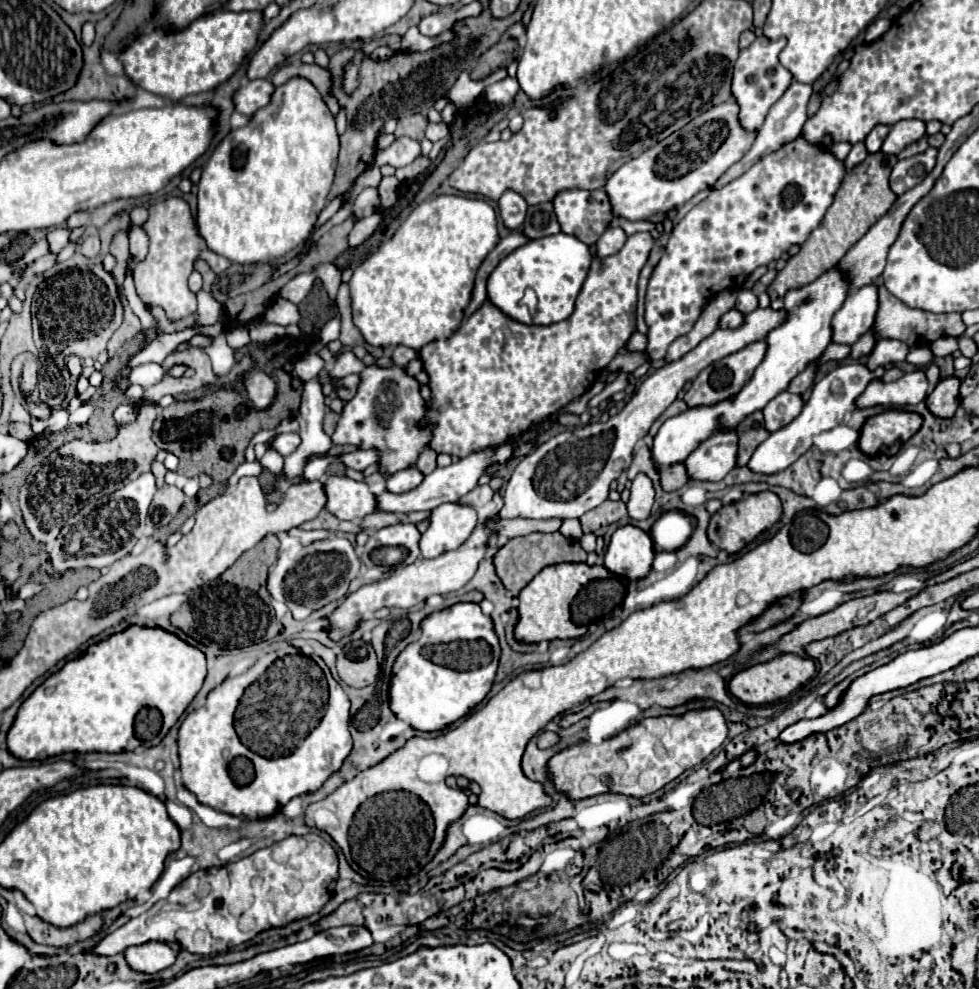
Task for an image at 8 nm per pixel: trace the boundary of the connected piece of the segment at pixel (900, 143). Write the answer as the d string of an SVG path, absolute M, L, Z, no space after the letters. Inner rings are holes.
M904 119L890 127L888 137L884 139L882 151L898 155L906 145L922 139L926 135L926 123L920 119Z

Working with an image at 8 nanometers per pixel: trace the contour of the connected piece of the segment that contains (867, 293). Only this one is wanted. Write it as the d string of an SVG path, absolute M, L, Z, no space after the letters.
M864 285L856 293L852 291L842 309L832 319L832 341L852 345L860 335L872 329L878 309L878 285Z

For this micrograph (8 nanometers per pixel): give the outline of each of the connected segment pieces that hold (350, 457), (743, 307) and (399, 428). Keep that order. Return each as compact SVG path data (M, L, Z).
M352 451L352 453L344 453L338 457L340 463L344 463L350 469L356 471L364 471L366 467L374 465L378 461L378 453L376 451Z
M744 289L738 293L738 301L736 301L736 309L744 315L752 313L758 307L758 295L752 289Z
M368 365L360 373L360 389L356 389L356 397L352 401L344 403L340 421L336 425L336 431L332 435L334 445L354 445L356 449L376 449L380 453L378 461L378 471L386 477L394 475L400 469L406 469L414 465L424 449L428 449L428 441L432 441L432 423L420 425L426 419L428 403L422 399L420 393L420 383L416 377L408 373L406 367L390 365L390 367L380 367L380 365Z

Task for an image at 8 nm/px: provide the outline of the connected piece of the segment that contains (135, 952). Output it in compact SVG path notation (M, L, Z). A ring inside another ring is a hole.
M148 941L144 945L128 947L124 951L126 961L132 969L144 973L156 973L170 967L176 959L176 953L162 941Z

